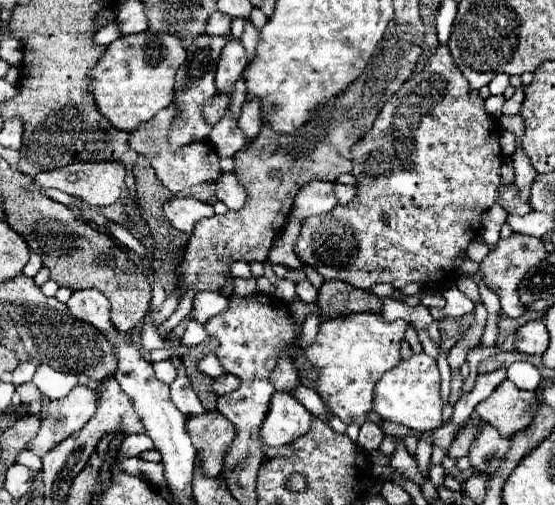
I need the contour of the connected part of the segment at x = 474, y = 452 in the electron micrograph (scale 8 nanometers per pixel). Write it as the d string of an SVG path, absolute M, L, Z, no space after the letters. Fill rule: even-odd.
M481 421L477 437L473 439L473 445L469 449L471 465L483 473L493 473L499 467L499 461L503 459L507 449L509 449L509 439L503 439L497 433L497 429Z

